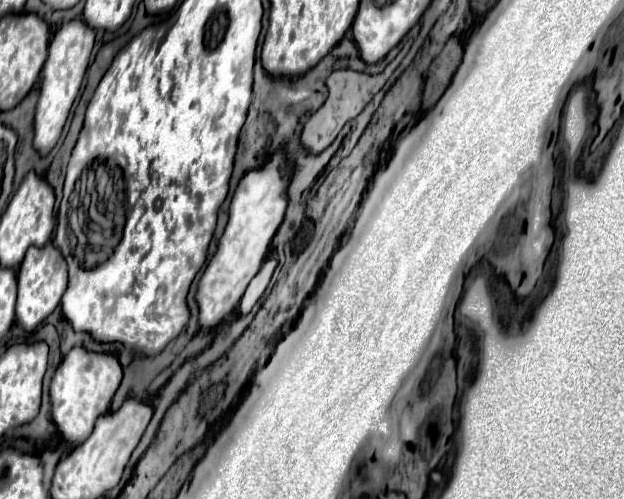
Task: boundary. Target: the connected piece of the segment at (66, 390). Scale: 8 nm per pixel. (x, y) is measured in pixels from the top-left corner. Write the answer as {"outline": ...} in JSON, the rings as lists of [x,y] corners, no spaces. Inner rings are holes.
{"outline":[[[81,345],[73,347],[71,353],[61,361],[51,381],[51,417],[57,431],[71,445],[83,443],[91,435],[99,415],[105,415],[111,407],[113,395],[123,379],[121,365],[115,355],[89,353]]]}

